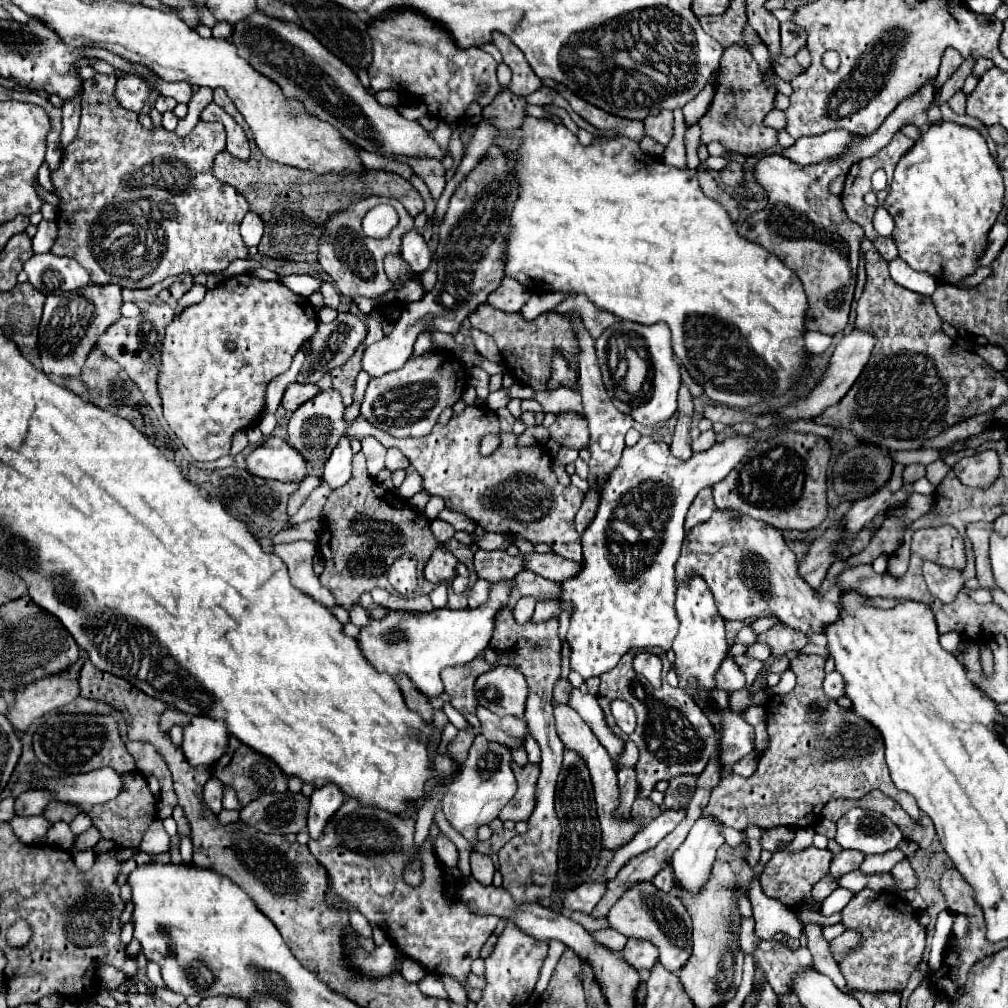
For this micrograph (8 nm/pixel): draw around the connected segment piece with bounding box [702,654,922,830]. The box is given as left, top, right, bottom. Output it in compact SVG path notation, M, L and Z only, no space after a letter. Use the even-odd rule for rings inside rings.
M798 654L790 660L790 670L798 676L794 690L784 696L770 696L764 706L770 742L760 756L756 772L750 778L734 774L730 780L722 780L710 794L702 814L716 816L726 826L736 830L744 830L748 822L764 830L774 826L804 828L820 820L822 808L828 800L858 800L870 790L880 790L888 798L896 800L910 818L918 820L922 812L916 800L898 790L890 778L884 762L884 744L878 730L854 716L852 710L840 708L836 700L824 694L824 658Z

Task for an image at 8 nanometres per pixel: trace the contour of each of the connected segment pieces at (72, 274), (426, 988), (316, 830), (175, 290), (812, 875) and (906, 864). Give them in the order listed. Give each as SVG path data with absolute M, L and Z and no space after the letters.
M52 252L34 254L24 264L24 272L28 274L28 282L42 294L62 294L90 284L88 272L76 260Z
M426 974L420 982L418 982L418 988L428 994L428 996L438 996L438 998L448 998L446 990L444 990L444 984L434 976L434 974Z
M324 784L322 788L314 790L308 810L310 838L318 838L322 834L322 828L326 826L328 818L342 806L344 798L344 792L336 784Z
M186 276L186 280L176 282L176 284L172 284L172 286L170 286L170 294L172 294L176 300L180 300L180 298L190 290L190 286L192 286L192 278L190 278L190 276Z
M810 846L810 848L802 850L802 852L794 852L794 854L774 852L774 856L770 858L770 862L766 862L766 866L764 866L762 874L760 874L762 890L764 890L766 896L778 898L786 906L796 906L798 902L804 900L812 910L820 912L820 908L812 902L810 890L822 876L826 876L826 872L830 868L830 860L832 860L832 852L830 850L818 850L814 846Z
M902 860L892 868L892 876L896 878L896 890L908 890L908 888L916 888L916 872L910 866L910 860Z

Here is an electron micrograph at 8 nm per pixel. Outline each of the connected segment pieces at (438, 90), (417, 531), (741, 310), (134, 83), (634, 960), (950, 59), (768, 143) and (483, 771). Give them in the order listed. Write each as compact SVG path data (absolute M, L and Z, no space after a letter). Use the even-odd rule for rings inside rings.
M394 8L392 12L386 12L380 18L372 18L368 22L368 28L374 44L374 58L368 68L368 76L374 92L390 88L398 92L408 92L420 98L428 106L432 116L444 120L458 120L464 116L464 110L470 102L476 100L480 106L488 106L494 100L494 96L502 90L496 80L498 62L490 54L482 52L480 48L458 48L456 40L442 24L430 20L414 8ZM480 86L486 86L486 92L480 92Z
M362 452L354 454L352 458L352 478L344 486L332 490L328 496L322 524L318 550L324 558L324 572L320 574L320 582L334 594L336 604L350 608L354 602L358 602L362 592L372 588L386 588L392 592L392 586L388 584L388 568L392 566L392 560L404 552L410 552L418 558L418 588L414 596L432 592L434 586L422 578L424 562L440 546L430 532L432 522L424 512L410 508L408 502L400 500L392 492L386 492L368 474Z
M524 116L522 124L514 130L500 130L500 134L508 138L518 138L520 146L516 150L506 150L500 146L506 164L508 174L516 178L518 184L518 200L514 204L514 210L510 214L510 232L504 240L504 254L506 254L506 276L526 284L526 288L534 292L576 292L584 294L594 306L600 310L612 312L614 316L622 320L632 320L638 324L654 324L654 322L666 322L672 332L672 348L680 364L690 372L692 380L704 388L708 398L716 404L726 404L732 408L746 408L752 404L758 404L762 400L780 396L786 392L794 380L798 380L802 368L804 368L804 356L808 354L802 342L804 334L804 314L806 314L806 294L802 290L800 278L782 264L774 254L766 252L758 244L748 242L742 238L732 220L728 218L726 210L716 204L714 200L706 198L698 184L698 170L680 170L674 166L664 164L662 160L650 158L642 152L640 144L636 140L626 140L624 136L606 140L606 138L594 138L590 146L582 146L578 142L578 136L572 134L564 124L556 124L552 118L534 118Z
M130 74L122 80L118 80L118 84L116 84L116 98L128 110L140 112L144 108L144 104L150 102L150 96L152 96L152 88L148 86L148 82L142 76Z
M628 938L624 946L624 960L634 966L638 972L650 972L650 968L658 960L658 948L650 944L648 940L638 940L638 938Z
M946 50L944 56L942 56L942 64L940 64L940 72L938 72L938 78L936 78L934 88L940 88L940 86L956 72L956 68L958 68L960 64L962 64L960 52L956 52L956 50Z
M738 46L726 48L722 54L720 76L716 80L716 94L712 106L698 122L702 126L702 142L708 144L716 140L724 148L730 148L732 152L744 156L756 156L770 150L776 144L776 132L772 128L766 128L762 120L774 108L774 94L776 90L764 82L752 54Z
M482 734L474 738L470 754L464 764L460 764L456 776L450 780L448 790L442 798L442 810L446 820L454 830L458 830L472 846L478 844L478 828L490 824L504 804L516 794L516 780L510 768L510 750L498 742L488 742Z

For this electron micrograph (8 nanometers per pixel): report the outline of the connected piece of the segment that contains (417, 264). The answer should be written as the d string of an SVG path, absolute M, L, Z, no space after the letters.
M416 228L406 232L406 236L402 236L402 258L410 262L410 268L414 274L424 272L430 264L428 244Z

